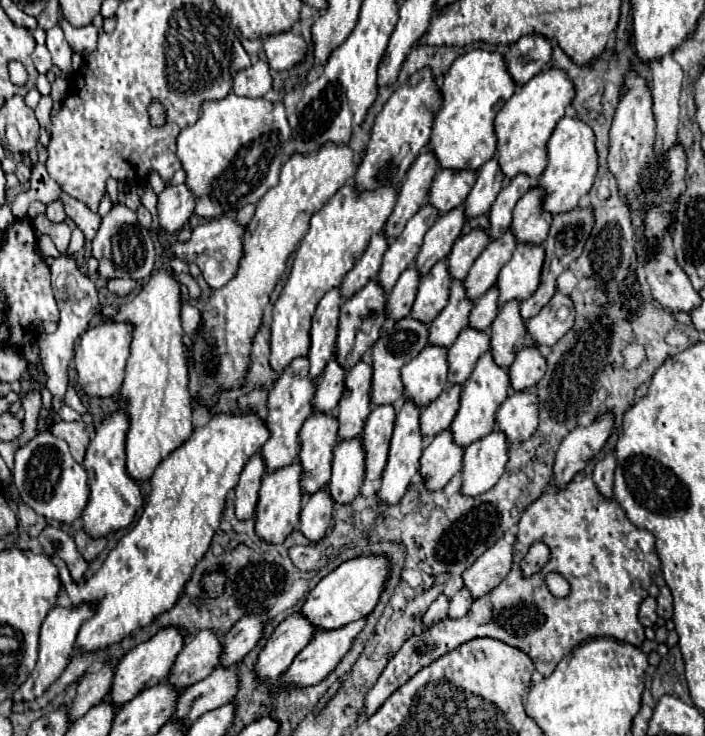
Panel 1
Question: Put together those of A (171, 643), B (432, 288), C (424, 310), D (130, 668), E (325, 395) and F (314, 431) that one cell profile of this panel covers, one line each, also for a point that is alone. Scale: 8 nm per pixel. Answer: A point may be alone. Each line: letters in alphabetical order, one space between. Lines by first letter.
A D
B C
E
F

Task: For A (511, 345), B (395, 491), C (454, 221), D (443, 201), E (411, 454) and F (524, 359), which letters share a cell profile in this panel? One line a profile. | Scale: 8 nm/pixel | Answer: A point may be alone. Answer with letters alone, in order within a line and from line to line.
A
B E
C
D
F

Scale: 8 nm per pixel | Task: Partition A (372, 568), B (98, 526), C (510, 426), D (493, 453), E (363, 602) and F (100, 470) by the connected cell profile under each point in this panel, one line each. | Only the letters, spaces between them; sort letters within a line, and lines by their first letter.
A E
B F
C
D

